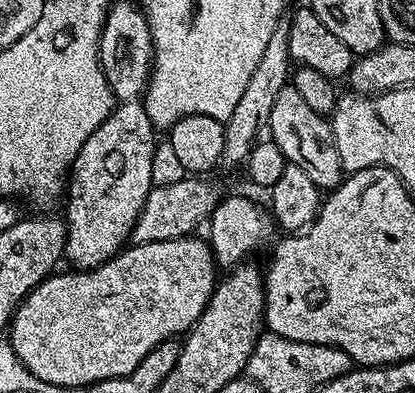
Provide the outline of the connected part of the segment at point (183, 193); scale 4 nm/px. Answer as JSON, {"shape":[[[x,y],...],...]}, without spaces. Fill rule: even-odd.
{"shape":[[[186,178],[167,186],[154,186],[147,194],[147,202],[133,227],[132,243],[167,242],[171,238],[196,233],[197,227],[208,221],[222,199],[223,192],[209,178]]]}

